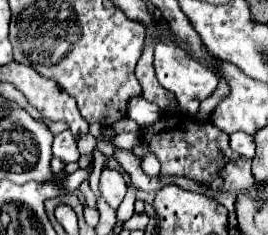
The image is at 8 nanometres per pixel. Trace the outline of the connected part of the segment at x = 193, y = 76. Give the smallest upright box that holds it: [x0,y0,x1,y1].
[155,45,219,115]

